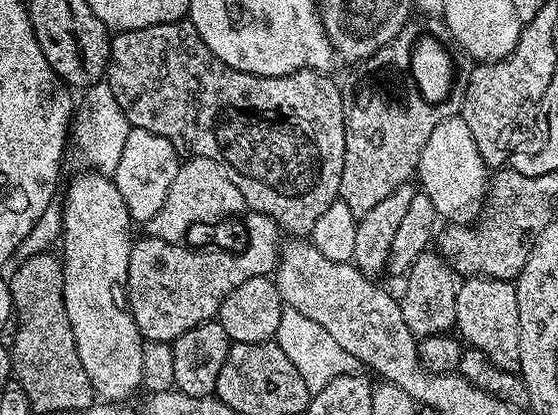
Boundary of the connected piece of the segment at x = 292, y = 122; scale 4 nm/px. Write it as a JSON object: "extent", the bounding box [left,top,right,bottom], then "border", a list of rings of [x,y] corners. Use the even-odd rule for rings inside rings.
{"extent":[105,20,345,239],"border":[[[190,20],[170,21],[153,27],[141,27],[140,29],[124,29],[116,32],[111,39],[111,58],[107,64],[105,81],[112,88],[114,98],[118,106],[125,113],[132,129],[144,129],[153,131],[153,135],[161,135],[173,143],[173,147],[181,155],[188,158],[204,157],[221,161],[227,174],[237,183],[237,191],[241,191],[243,204],[252,213],[269,215],[284,234],[295,239],[310,238],[313,227],[325,211],[337,200],[340,200],[339,188],[341,187],[341,167],[345,167],[345,97],[339,94],[339,89],[327,78],[326,72],[317,69],[302,69],[296,73],[290,73],[284,77],[258,77],[255,73],[242,73],[217,59],[209,47],[197,35],[197,27],[191,25]]]}

